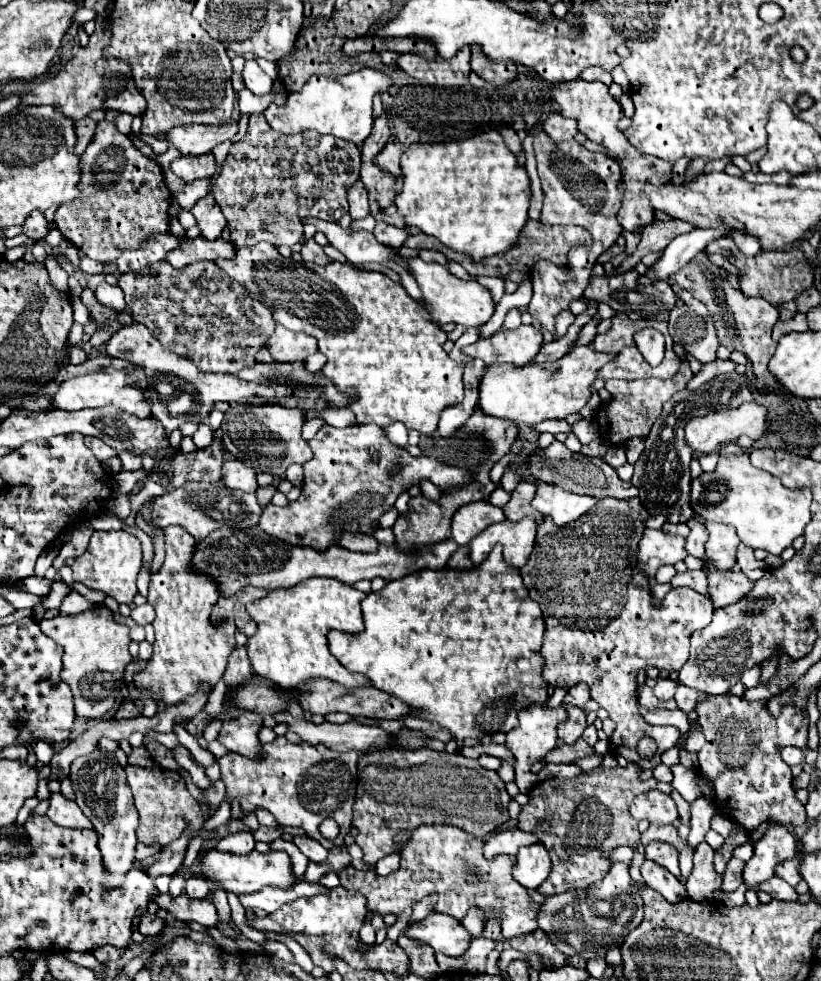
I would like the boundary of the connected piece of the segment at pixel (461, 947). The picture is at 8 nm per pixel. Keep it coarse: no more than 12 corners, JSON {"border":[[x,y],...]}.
{"border":[[441,912],[409,922],[405,934],[445,956],[469,948],[469,932]]}

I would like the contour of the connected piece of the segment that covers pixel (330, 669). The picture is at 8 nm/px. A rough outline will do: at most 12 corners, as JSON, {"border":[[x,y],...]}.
{"border":[[309,578],[247,604],[253,670],[281,688],[367,680],[327,648],[365,594]]}

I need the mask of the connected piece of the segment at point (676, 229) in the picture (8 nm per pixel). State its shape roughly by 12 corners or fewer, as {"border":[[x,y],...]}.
{"border":[[655,220],[641,230],[637,250],[615,272],[627,272],[651,252],[663,252],[695,226],[683,220]]}

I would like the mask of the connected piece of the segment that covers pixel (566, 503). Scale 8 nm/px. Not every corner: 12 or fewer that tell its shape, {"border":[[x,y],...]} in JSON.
{"border":[[539,484],[531,506],[563,526],[595,502],[553,484]]}

